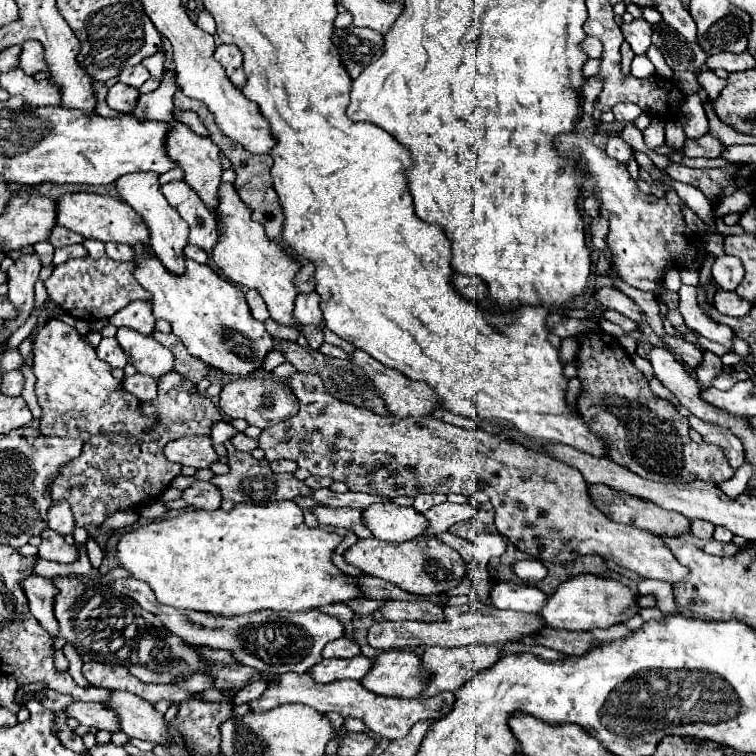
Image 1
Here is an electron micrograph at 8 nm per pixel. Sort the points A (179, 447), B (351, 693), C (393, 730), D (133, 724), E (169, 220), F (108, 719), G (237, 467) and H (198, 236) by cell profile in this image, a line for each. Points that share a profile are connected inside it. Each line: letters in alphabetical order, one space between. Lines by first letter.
A
B C
D
E
F
G
H

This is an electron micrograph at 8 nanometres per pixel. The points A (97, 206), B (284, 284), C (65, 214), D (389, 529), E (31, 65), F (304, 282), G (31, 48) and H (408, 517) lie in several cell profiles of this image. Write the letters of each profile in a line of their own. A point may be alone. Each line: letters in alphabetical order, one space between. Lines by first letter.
A C
B
D H
E G
F

